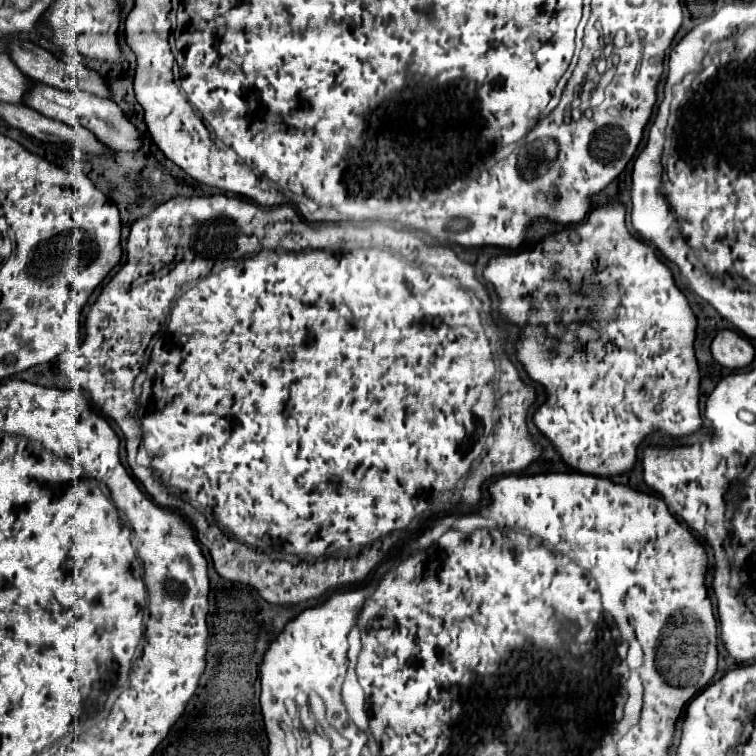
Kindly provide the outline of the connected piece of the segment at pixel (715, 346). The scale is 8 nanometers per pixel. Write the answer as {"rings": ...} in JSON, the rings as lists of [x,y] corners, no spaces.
{"rings":[[[720,330],[710,342],[712,358],[724,368],[744,368],[754,360],[752,342],[736,330]]]}

